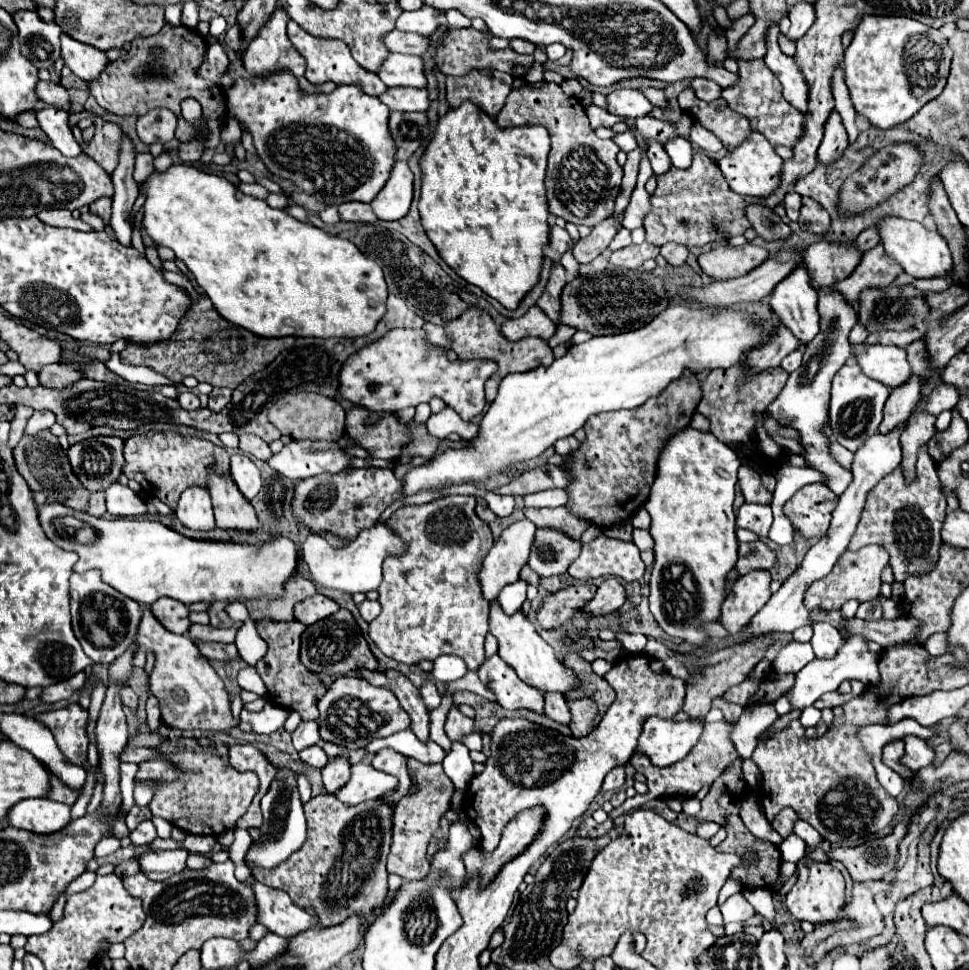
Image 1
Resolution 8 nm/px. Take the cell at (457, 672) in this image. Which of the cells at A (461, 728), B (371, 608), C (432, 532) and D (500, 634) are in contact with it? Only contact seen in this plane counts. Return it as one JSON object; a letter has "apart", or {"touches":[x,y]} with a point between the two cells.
{"A":"apart","B":"apart","C":{"touches":[456,656]},"D":"apart"}

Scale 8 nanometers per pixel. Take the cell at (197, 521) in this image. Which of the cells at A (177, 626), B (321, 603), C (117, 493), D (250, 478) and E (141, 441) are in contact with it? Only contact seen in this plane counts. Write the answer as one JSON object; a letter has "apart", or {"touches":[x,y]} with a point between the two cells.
{"A":"apart","B":"apart","C":"apart","D":"apart","E":{"touches":[185,490]}}

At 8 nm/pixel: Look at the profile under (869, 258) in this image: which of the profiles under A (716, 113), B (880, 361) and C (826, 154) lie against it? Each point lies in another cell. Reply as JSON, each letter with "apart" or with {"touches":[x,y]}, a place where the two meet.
{"A":"apart","B":"apart","C":"apart"}

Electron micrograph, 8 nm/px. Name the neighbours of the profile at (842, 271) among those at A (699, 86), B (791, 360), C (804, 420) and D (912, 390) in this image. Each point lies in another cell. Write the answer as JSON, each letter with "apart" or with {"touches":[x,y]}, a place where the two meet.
{"A":"apart","B":"apart","C":{"touches":[824,287]},"D":"apart"}

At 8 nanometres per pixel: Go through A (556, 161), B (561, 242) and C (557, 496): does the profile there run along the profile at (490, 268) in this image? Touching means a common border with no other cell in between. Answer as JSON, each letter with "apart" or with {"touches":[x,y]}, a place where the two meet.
{"A":{"touches":[547,156]},"B":{"touches":[549,233]},"C":"apart"}

